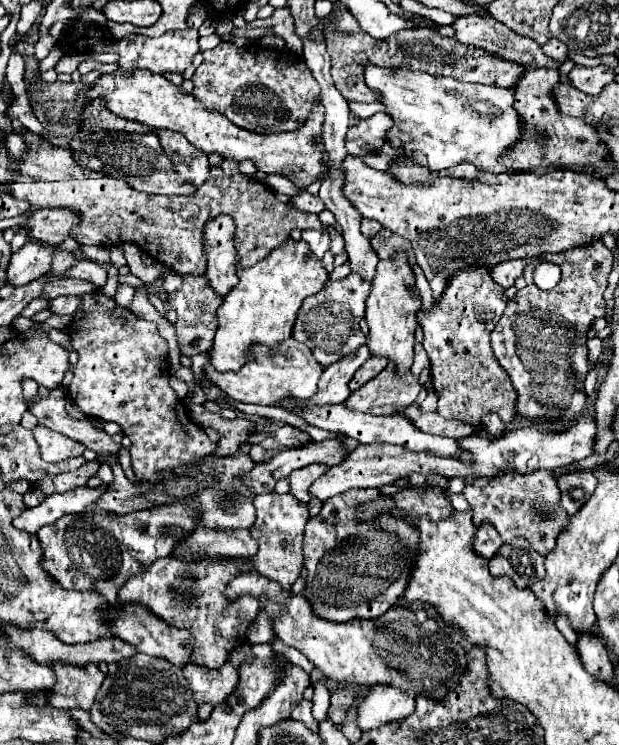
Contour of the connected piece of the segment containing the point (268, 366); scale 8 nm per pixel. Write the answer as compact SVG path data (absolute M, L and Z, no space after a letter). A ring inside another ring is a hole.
M288 340L282 342L274 352L274 356L268 356L268 352L260 346L256 346L252 354L254 354L254 360L246 362L238 372L216 372L210 364L206 364L204 374L212 384L220 386L230 398L238 402L280 406L280 400L286 400L286 398L308 400L316 394L318 380L324 372L324 366L316 362L312 352L308 352L308 348L304 348L304 344L300 344L298 340L296 344L288 344Z

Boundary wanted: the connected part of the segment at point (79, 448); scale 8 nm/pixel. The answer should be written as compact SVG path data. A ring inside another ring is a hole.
M42 424L34 428L34 438L40 444L40 452L46 462L62 462L70 456L80 456L86 450L84 444L76 444L76 440L68 440L66 436L60 436L60 432L52 432Z

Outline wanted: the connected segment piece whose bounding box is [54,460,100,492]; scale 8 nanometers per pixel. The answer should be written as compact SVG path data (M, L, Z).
M94 460L94 462L86 462L86 464L84 464L82 468L78 468L78 470L64 472L64 474L56 476L56 478L54 478L56 492L66 492L66 490L70 490L70 488L74 488L74 486L86 484L86 482L88 482L88 478L96 474L98 466L100 466L100 462L98 462L98 460Z

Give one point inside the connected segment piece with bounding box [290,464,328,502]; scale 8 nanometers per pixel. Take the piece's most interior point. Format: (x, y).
(300, 481)

